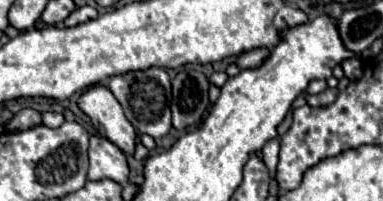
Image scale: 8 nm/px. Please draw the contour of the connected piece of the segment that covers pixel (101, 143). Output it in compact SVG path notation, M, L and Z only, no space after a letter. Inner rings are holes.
M91 136L89 140L89 170L87 180L115 180L125 184L129 176L129 166L125 154L107 138Z

